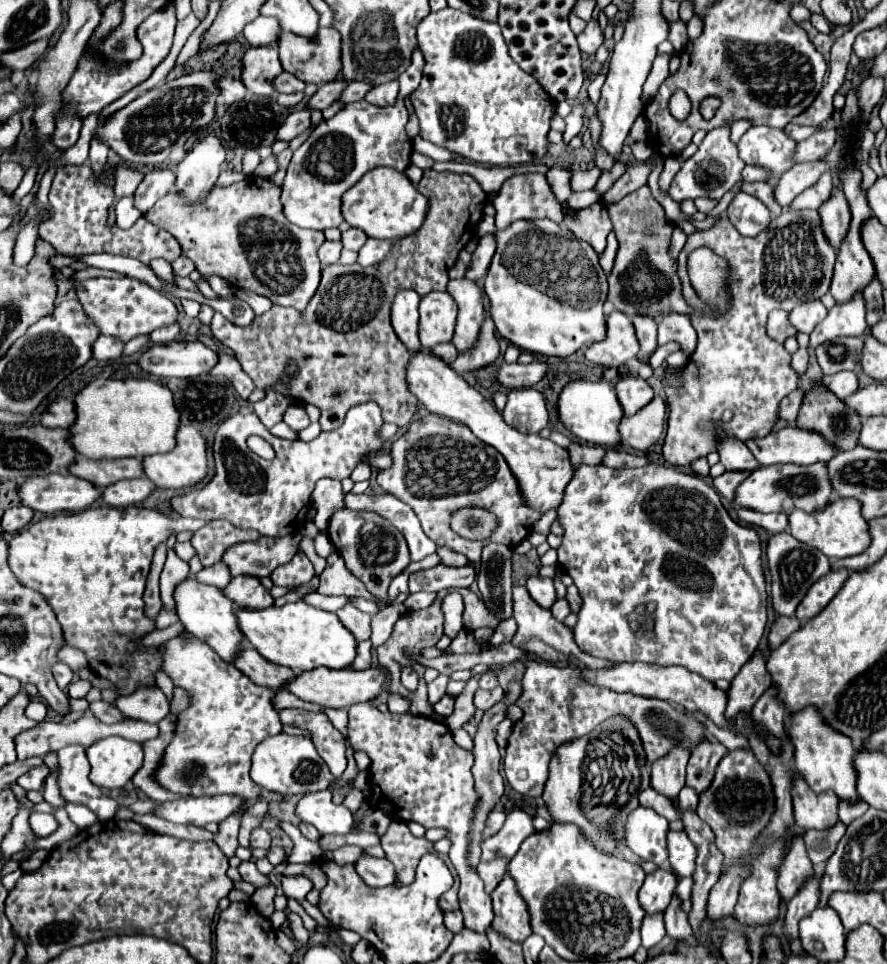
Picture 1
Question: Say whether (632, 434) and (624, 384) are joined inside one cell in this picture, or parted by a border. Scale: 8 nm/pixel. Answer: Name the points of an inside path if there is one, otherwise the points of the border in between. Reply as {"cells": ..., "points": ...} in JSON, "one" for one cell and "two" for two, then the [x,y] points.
{"cells":"two","points":[[624,416],[635,415],[637,411],[640,411],[643,407],[645,407],[645,405],[647,405],[647,403],[650,403],[656,396]]}

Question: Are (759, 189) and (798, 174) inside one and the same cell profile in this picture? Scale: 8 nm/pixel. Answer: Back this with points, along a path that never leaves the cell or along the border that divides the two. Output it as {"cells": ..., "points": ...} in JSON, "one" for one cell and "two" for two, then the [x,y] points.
{"cells":"two","points":[[773,185],[774,189],[772,190],[772,194],[774,195],[775,201],[782,208]]}

